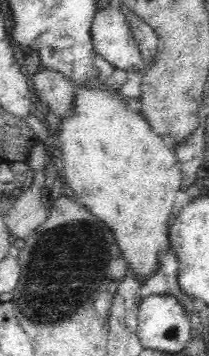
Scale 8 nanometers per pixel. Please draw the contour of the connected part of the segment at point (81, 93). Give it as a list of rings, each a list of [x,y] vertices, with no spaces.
[[[104,85],[97,88],[75,86],[72,114],[60,118],[59,124],[59,149],[69,192],[80,196],[91,213],[112,228],[130,270],[149,279],[157,272],[158,254],[171,248],[168,218],[183,178],[174,151],[162,143],[143,117],[138,97],[128,98],[120,90],[109,90]]]

